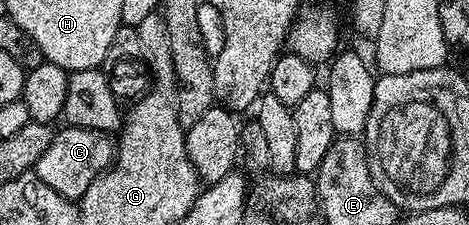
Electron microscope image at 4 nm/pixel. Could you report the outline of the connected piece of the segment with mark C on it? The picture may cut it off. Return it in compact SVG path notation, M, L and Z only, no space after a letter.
M68 126L62 127L62 129L62 132L54 131L51 146L47 146L47 150L43 150L35 174L40 180L47 182L47 186L51 186L51 190L55 190L55 194L63 194L63 198L77 202L87 190L87 186L91 186L91 182L95 182L97 176L109 171L115 159L115 140L110 133L99 130Z

